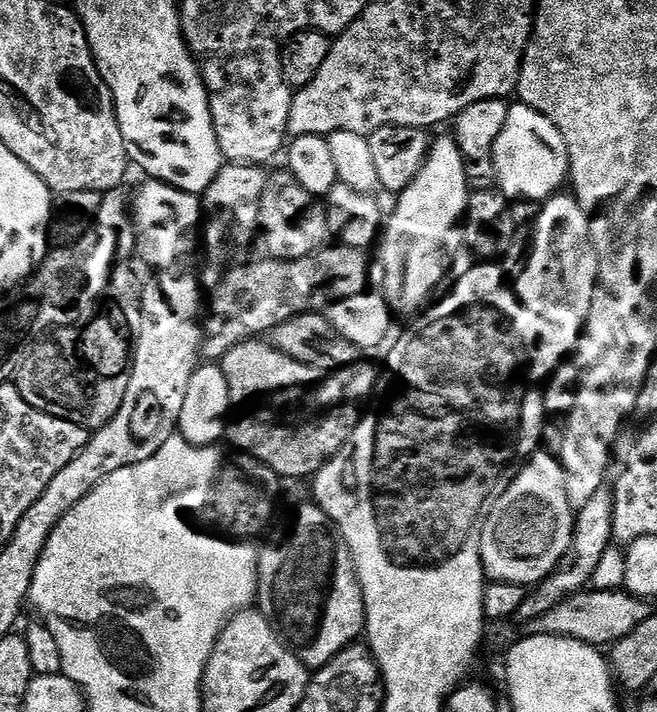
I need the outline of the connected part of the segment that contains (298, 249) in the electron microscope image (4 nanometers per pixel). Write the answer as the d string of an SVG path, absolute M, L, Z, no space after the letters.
M281 170L272 172L264 197L260 200L259 235L264 235L267 255L274 260L293 260L306 258L312 252L318 252L329 243L328 209L310 190L302 187L291 172Z

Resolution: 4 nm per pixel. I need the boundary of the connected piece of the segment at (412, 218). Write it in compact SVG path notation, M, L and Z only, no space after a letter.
M455 135L435 137L414 182L395 197L396 209L389 220L387 217L378 240L384 267L382 295L397 317L411 317L433 299L436 287L464 244L462 221L469 195L466 166Z

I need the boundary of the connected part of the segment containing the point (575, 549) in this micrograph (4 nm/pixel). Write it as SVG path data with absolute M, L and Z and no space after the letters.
M603 487L590 498L586 506L577 511L575 534L572 536L570 551L563 556L562 562L556 567L546 579L531 589L523 600L522 606L518 608L513 616L513 621L517 625L533 621L534 618L546 614L547 610L552 610L566 597L572 596L576 592L583 591L592 581L602 554L612 546L613 534L613 494L609 487Z

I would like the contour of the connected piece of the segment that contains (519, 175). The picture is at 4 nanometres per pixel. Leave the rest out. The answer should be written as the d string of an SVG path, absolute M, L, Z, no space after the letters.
M513 103L506 114L506 126L502 126L498 142L494 142L494 170L499 191L513 202L543 202L557 195L569 179L568 151L558 126L554 126L550 118L538 114L538 110Z

